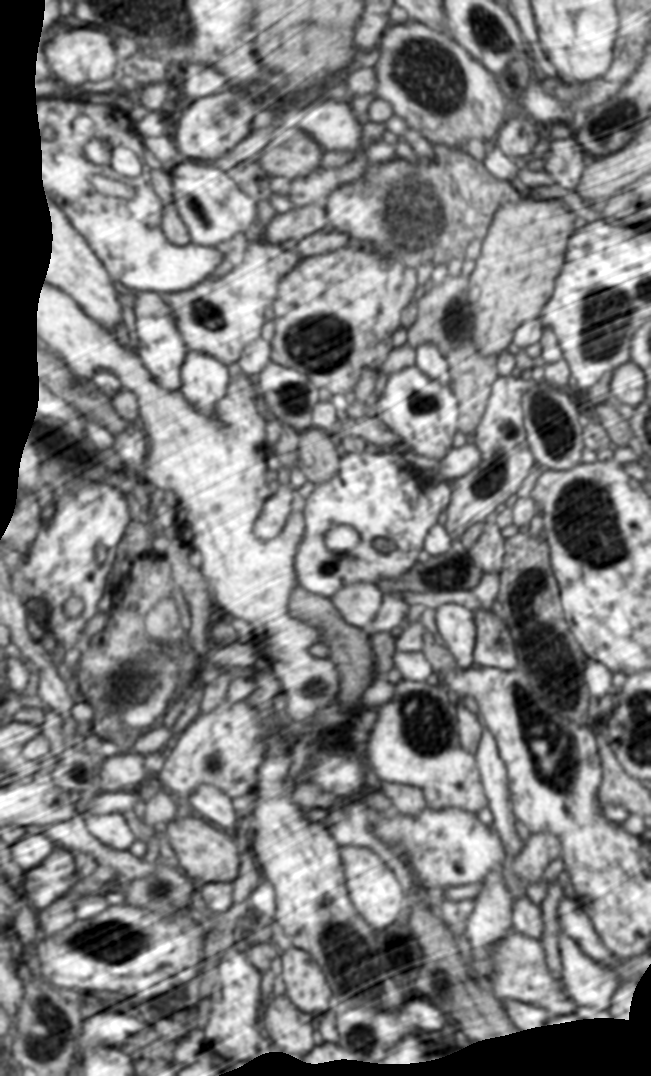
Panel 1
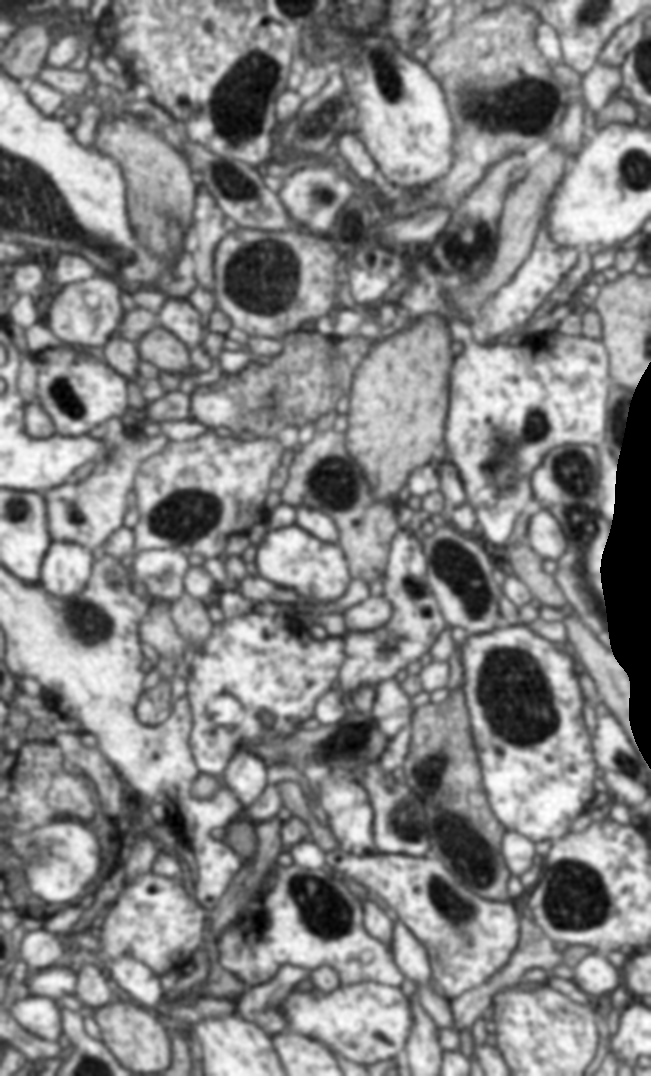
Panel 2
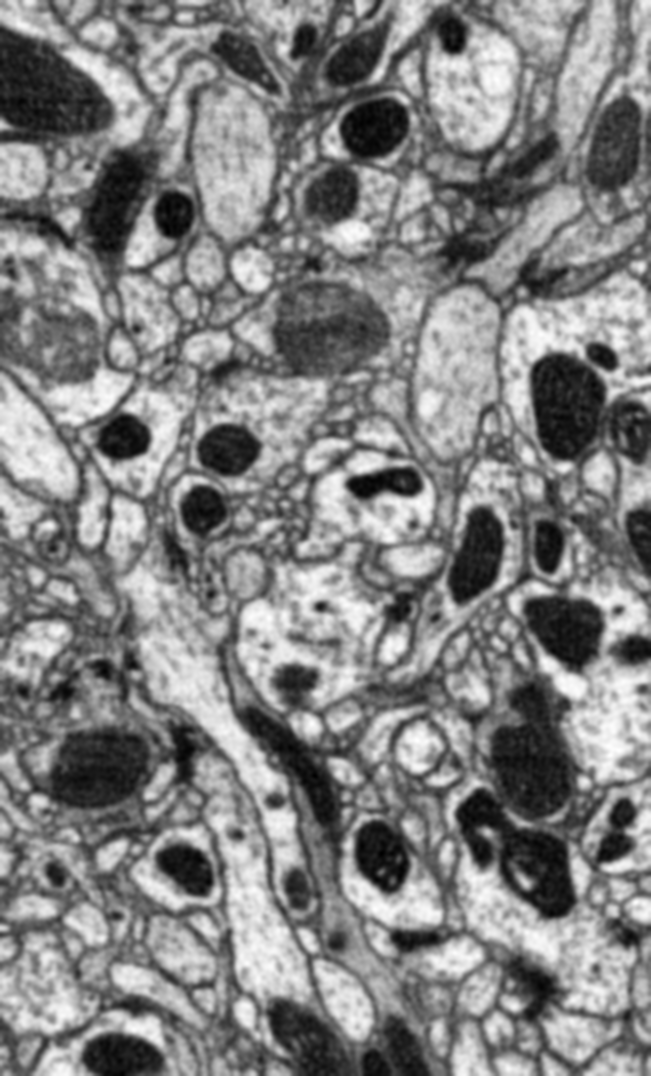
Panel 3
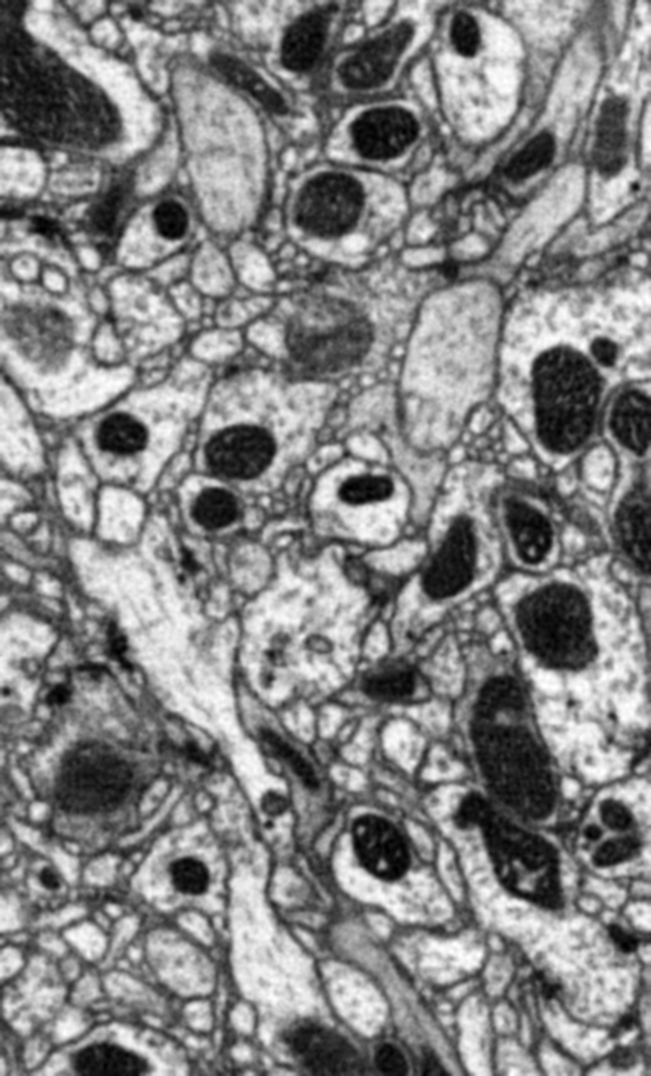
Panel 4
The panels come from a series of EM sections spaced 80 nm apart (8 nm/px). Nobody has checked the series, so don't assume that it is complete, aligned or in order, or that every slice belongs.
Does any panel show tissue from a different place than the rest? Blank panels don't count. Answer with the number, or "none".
none

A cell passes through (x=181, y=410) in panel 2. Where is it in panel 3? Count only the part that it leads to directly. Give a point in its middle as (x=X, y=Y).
(x=211, y=350)

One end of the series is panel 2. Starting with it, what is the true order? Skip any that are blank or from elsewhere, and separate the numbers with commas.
2, 1, 4, 3

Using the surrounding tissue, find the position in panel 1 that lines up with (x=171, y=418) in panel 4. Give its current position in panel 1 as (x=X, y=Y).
(x=248, y=302)

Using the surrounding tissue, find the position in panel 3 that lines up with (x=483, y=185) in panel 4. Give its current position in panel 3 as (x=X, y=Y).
(x=478, y=184)

